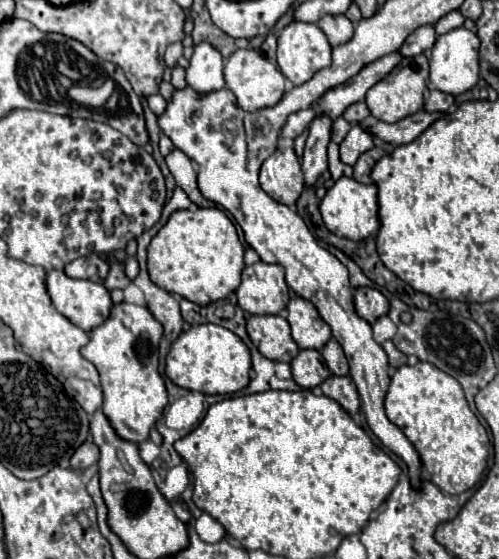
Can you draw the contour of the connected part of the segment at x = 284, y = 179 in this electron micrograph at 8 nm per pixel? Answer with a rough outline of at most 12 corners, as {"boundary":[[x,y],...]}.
{"boundary":[[293,147],[277,149],[261,167],[261,187],[293,205],[305,183]]}

